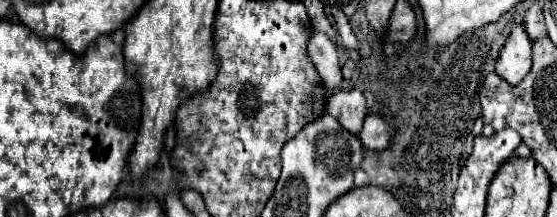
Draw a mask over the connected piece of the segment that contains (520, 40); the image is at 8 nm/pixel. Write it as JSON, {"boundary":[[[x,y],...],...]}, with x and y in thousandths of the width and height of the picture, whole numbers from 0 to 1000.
{"boundary":[[[928,120],[903,221],[903,249],[896,249],[889,332],[914,387],[932,387],[953,323],[953,212],[957,194],[950,184],[943,129]]]}

